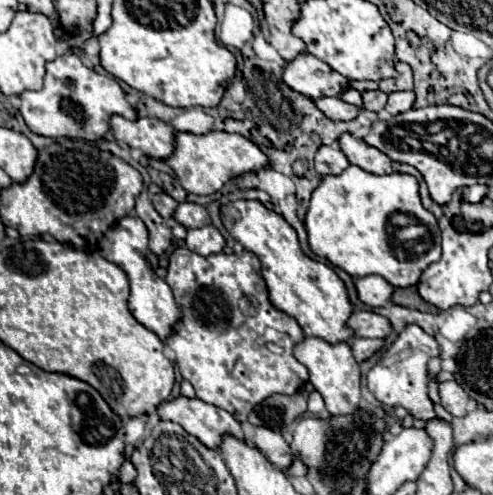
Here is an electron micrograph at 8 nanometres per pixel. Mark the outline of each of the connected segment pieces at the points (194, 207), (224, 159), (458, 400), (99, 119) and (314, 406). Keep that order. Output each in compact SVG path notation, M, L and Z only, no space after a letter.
M180 203L178 209L174 211L174 219L184 225L186 229L194 229L194 227L206 227L210 225L210 215L208 211L198 205L198 203Z
M210 131L206 135L194 135L194 133L174 133L174 151L168 159L164 159L176 173L176 179L180 185L196 195L212 195L222 185L238 177L242 173L256 173L268 165L266 155L246 137L236 135L236 133L226 133L226 131Z
M456 381L440 383L440 397L442 397L442 407L448 413L452 413L454 417L464 417L466 415L468 395Z
M68 53L46 65L44 85L40 91L24 91L20 95L20 113L30 127L30 131L44 137L70 137L96 141L108 129L112 115L122 115L126 119L136 119L134 107L126 101L126 95L118 81L110 75L98 75L94 69L86 67L78 55Z
M312 391L312 393L310 393L310 399L308 399L308 411L314 413L314 415L318 415L318 413L324 411L324 399L322 399L322 395L320 395L318 391Z

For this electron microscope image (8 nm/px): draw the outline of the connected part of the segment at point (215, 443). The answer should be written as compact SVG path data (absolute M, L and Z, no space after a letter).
M176 397L160 403L156 407L160 419L176 421L190 435L196 435L206 447L220 447L222 435L230 433L238 439L244 439L240 423L224 409L218 409L210 403L204 403L198 397Z

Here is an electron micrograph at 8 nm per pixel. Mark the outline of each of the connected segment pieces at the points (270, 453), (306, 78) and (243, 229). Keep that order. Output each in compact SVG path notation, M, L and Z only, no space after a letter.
M258 427L254 439L250 441L252 445L256 445L278 469L288 471L288 467L294 461L294 455L290 451L290 445L284 441L284 437L268 427Z
M300 53L296 55L296 59L286 63L282 79L290 89L310 99L340 95L348 85L348 79L344 75L332 71L324 61L310 53Z
M246 199L234 201L226 207L222 207L220 215L222 215L222 225L230 233L230 237L234 237L238 243L242 243L242 247L246 251L256 253L256 257L260 259L262 277L268 285L272 305L276 309L288 313L290 317L294 317L298 321L298 325L302 327L306 337L322 337L328 343L340 343L340 341L346 341L348 337L352 337L352 331L348 331L348 327L346 327L346 319L352 313L352 303L348 299L348 293L346 293L342 279L328 265L314 261L302 253L296 231L286 223L286 219L282 215L266 209L260 201L254 201L254 199L252 201L246 201Z

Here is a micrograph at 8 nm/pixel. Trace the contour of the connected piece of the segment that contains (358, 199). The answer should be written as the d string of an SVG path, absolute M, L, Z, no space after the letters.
M348 165L340 175L324 175L310 197L304 219L312 253L328 259L334 267L344 269L350 277L366 277L374 273L384 277L392 287L416 285L422 271L441 258L441 249L434 244L424 253L408 255L408 249L416 245L408 243L404 251L398 253L388 237L386 223L392 213L404 211L428 225L436 225L436 217L422 207L418 189L418 179L412 175L372 175L356 165Z

